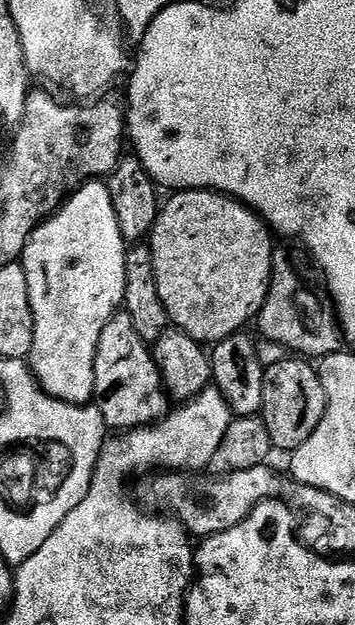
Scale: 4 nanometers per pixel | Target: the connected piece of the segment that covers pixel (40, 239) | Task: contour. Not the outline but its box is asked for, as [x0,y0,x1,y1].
[20,181,127,405]

